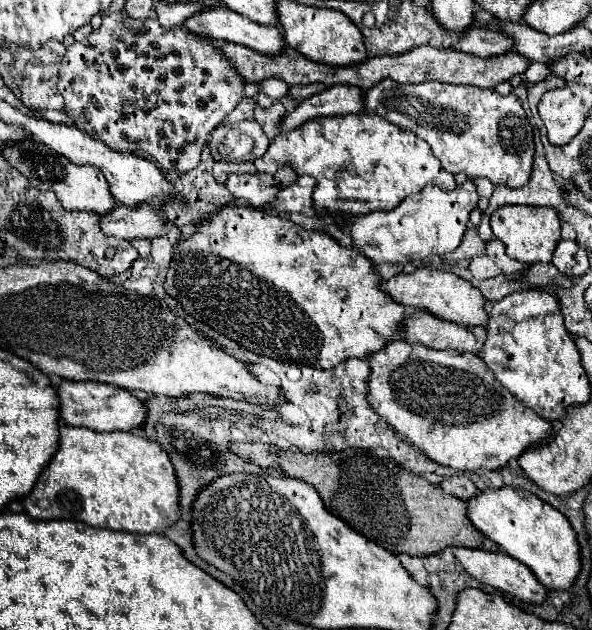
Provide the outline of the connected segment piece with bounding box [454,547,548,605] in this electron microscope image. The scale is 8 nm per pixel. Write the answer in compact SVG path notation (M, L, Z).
M454 549L454 555L456 559L464 565L464 569L476 577L478 581L486 583L486 585L492 585L500 591L506 591L510 595L516 595L520 601L524 603L532 603L532 605L542 605L546 601L546 595L548 595L548 589L536 579L536 575L524 565L520 563L518 559L512 559L510 555L504 555L504 553L490 553L490 551L482 551L482 549Z

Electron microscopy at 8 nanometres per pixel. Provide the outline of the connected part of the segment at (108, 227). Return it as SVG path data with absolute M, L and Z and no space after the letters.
M118 205L112 213L106 213L100 221L102 233L116 239L156 239L166 237L172 247L182 239L180 227L168 227L168 221L154 209L124 209Z

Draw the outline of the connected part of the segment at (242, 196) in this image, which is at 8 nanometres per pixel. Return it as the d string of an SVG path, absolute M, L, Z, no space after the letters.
M232 173L226 179L226 187L234 195L236 201L246 203L250 207L268 205L272 201L272 197L276 197L276 191L278 191L274 177L266 175L266 173L254 173L254 175Z

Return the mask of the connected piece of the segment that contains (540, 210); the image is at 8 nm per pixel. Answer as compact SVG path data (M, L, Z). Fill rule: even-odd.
M504 205L490 219L494 235L506 245L506 253L518 261L550 263L556 243L560 241L560 215L556 207L540 205Z

